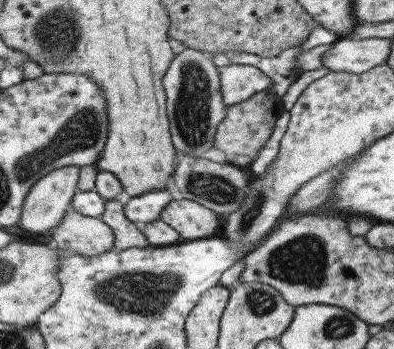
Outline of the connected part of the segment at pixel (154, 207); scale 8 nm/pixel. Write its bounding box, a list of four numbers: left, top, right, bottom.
[124,189,171,229]

